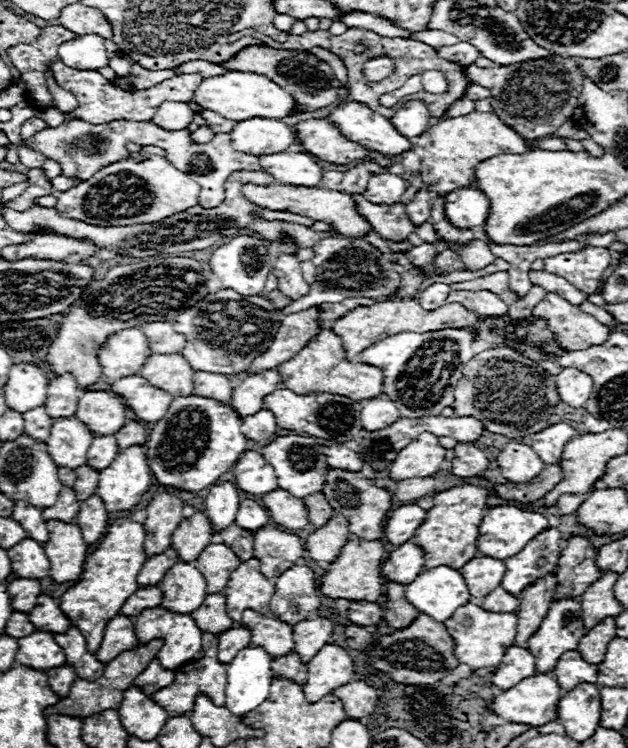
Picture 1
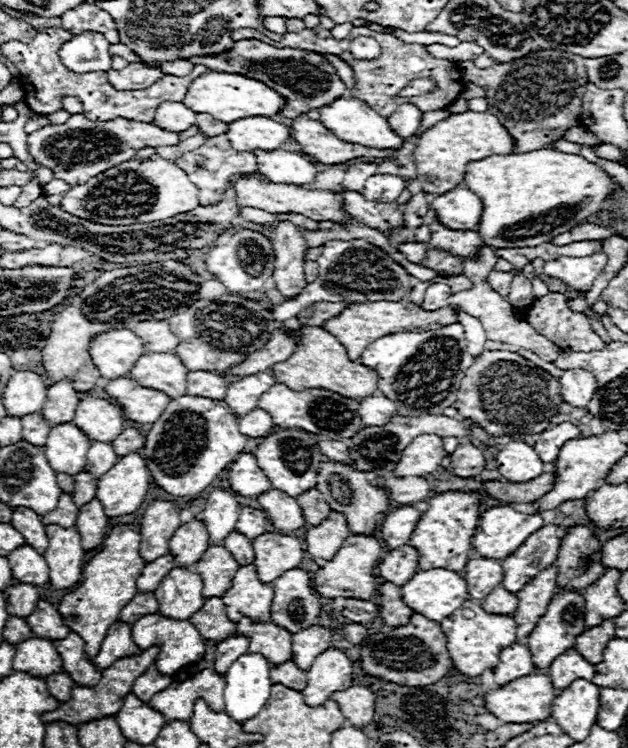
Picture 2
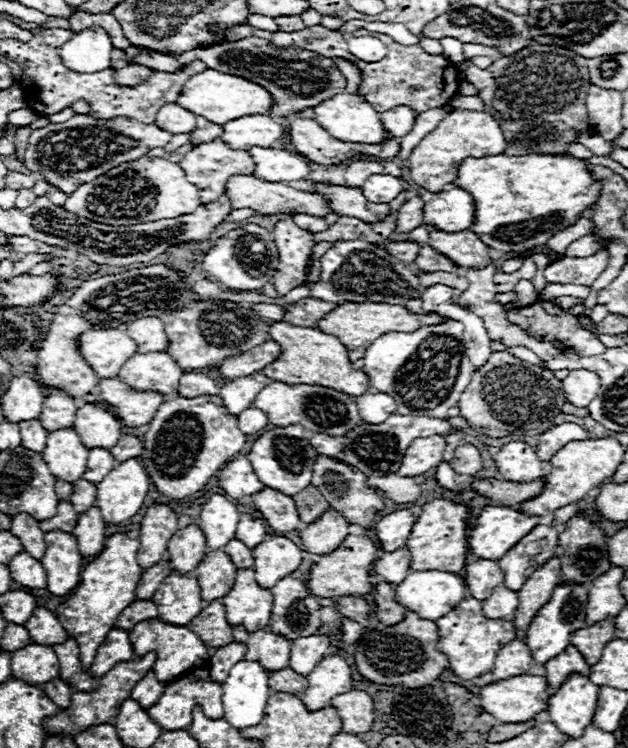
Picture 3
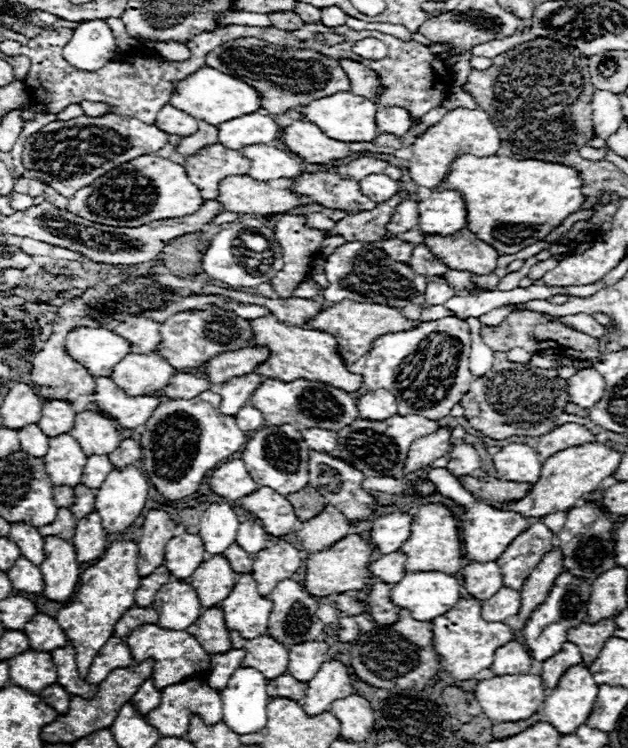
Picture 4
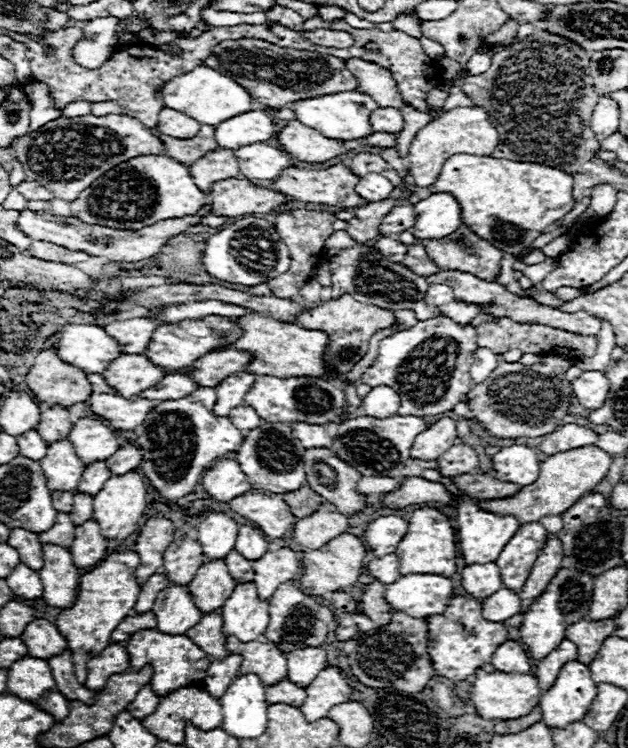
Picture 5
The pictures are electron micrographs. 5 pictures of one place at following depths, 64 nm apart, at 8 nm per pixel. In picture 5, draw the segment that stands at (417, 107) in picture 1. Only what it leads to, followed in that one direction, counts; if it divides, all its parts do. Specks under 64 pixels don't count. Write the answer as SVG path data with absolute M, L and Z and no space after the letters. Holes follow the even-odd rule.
M378 108L374 110L374 116L370 116L370 124L374 132L398 134L404 128L404 116L396 108Z

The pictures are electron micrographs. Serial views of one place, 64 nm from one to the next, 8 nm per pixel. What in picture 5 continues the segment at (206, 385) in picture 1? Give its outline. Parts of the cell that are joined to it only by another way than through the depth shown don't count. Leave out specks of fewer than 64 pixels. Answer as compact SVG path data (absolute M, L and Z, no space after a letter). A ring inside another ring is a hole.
M170 374L166 376L166 380L162 380L162 384L142 392L142 398L152 398L152 400L178 400L182 396L190 396L192 392L196 392L200 388L198 382L194 382L188 374Z

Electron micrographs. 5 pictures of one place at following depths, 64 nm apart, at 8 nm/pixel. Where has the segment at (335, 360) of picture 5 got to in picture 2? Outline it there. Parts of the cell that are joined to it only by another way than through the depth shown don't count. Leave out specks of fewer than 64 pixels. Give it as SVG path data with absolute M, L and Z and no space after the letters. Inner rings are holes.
M380 300L380 302L364 302L364 304L352 304L350 308L346 308L342 314L338 314L336 318L328 320L322 328L326 328L330 334L338 336L338 340L342 342L342 346L346 348L350 360L358 360L360 354L364 352L364 348L368 344L372 344L374 340L386 336L386 334L394 334L394 332L422 332L422 330L438 330L442 326L448 324L456 324L456 312L452 306L440 308L440 310L424 310L412 302L388 302L388 300Z

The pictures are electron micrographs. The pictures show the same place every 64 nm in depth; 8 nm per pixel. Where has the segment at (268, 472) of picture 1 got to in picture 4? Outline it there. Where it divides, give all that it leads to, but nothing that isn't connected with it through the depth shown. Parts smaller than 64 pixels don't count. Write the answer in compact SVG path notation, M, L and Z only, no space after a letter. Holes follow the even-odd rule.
M242 458L228 460L226 464L222 464L222 468L216 468L214 474L210 476L210 486L218 496L228 498L228 500L244 498L260 488L252 480Z

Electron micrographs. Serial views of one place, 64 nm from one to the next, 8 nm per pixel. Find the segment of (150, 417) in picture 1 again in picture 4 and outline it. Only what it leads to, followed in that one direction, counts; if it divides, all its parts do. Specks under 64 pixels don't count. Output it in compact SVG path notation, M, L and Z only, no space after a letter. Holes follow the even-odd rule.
M96 378L94 402L98 408L114 418L122 428L136 428L146 424L154 408L162 402L158 396L128 396L110 378Z

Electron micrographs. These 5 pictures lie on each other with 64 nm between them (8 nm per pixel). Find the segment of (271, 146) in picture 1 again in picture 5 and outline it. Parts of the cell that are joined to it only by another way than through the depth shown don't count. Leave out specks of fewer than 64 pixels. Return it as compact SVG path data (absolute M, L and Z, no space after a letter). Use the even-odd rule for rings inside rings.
M252 110L246 112L244 116L234 116L230 120L224 120L222 124L216 126L214 132L218 146L230 150L238 150L254 142L268 142L274 134L276 134L274 122L262 110Z

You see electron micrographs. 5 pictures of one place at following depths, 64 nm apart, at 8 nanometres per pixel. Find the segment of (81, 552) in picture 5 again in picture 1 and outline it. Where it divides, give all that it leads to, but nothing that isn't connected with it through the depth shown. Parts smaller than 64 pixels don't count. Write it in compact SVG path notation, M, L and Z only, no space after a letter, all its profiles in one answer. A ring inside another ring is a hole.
M92 494L88 500L80 502L80 510L76 514L76 524L82 528L82 538L88 544L96 542L104 534L104 530L108 526L108 512L98 494Z

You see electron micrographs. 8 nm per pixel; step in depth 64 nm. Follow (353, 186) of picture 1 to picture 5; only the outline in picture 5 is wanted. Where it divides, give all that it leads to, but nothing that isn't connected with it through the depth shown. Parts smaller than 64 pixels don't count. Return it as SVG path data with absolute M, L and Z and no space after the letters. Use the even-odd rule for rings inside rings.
M358 154L354 160L350 160L350 170L356 174L356 176L366 176L370 172L382 172L386 170L388 162L382 160L380 156L374 156L374 154Z

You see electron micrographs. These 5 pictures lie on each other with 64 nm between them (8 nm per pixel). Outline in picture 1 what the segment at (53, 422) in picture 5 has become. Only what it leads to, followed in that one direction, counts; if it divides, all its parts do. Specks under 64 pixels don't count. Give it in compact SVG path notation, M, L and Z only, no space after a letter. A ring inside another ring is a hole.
M66 372L62 376L54 376L48 386L48 400L46 400L46 412L50 418L62 418L72 416L78 408L78 396L80 386L76 378Z

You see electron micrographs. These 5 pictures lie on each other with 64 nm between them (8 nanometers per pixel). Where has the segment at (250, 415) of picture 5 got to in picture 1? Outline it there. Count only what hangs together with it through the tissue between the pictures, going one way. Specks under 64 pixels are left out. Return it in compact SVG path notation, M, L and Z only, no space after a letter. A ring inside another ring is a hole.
M262 410L256 412L254 416L244 416L242 418L242 432L246 438L254 442L264 442L264 440L274 440L278 432L278 424L272 412Z

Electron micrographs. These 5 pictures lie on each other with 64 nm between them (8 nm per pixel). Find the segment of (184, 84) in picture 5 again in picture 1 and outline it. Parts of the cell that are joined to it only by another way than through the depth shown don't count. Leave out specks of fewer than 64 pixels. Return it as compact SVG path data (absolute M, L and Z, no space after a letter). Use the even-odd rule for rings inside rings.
M228 72L224 76L206 78L194 92L194 100L202 110L214 110L230 120L248 120L248 118L274 118L280 120L296 112L296 98L290 96L284 88L274 84L270 78L254 72Z

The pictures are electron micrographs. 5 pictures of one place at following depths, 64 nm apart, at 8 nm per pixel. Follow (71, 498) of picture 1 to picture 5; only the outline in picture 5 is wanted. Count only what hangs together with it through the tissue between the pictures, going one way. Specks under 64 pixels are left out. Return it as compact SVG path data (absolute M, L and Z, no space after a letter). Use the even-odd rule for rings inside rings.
M58 512L56 524L54 524L50 530L40 532L40 540L42 540L42 544L54 542L54 544L70 546L72 540L74 540L74 524L72 524L72 520L70 520L70 514Z

